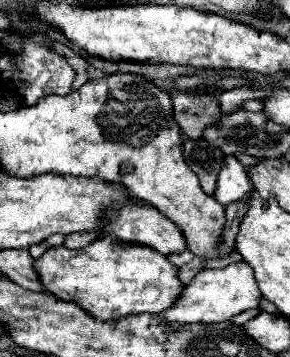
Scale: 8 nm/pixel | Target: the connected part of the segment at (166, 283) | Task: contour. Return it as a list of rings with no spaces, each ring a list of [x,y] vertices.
[[[113,234],[101,236],[81,250],[49,248],[37,258],[37,272],[49,294],[73,300],[89,316],[103,322],[141,312],[159,314],[171,308],[185,290],[185,284],[179,280],[179,268],[167,256],[135,242],[115,240],[113,244]]]

